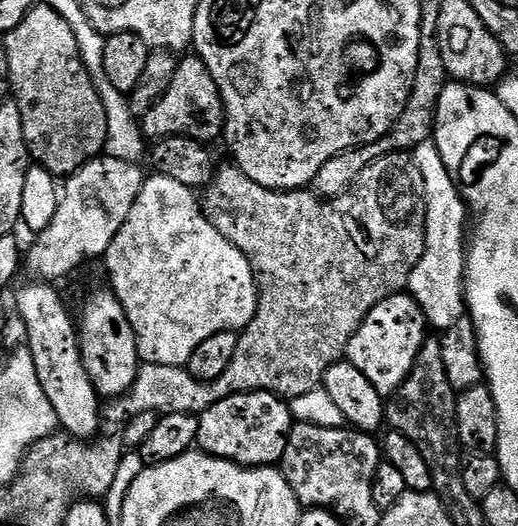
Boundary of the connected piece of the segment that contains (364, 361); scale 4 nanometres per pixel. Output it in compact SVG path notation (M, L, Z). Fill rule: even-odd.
M410 293L391 294L363 317L353 340L349 340L345 358L367 377L369 384L373 384L379 394L390 396L409 376L428 334L429 327L423 309Z

